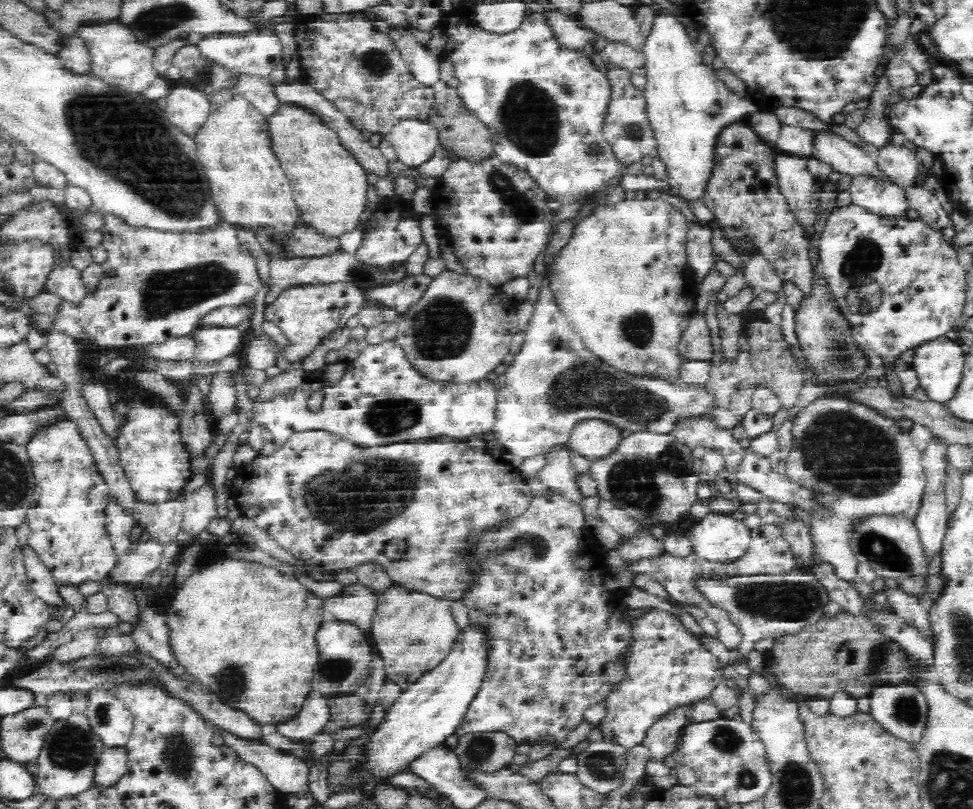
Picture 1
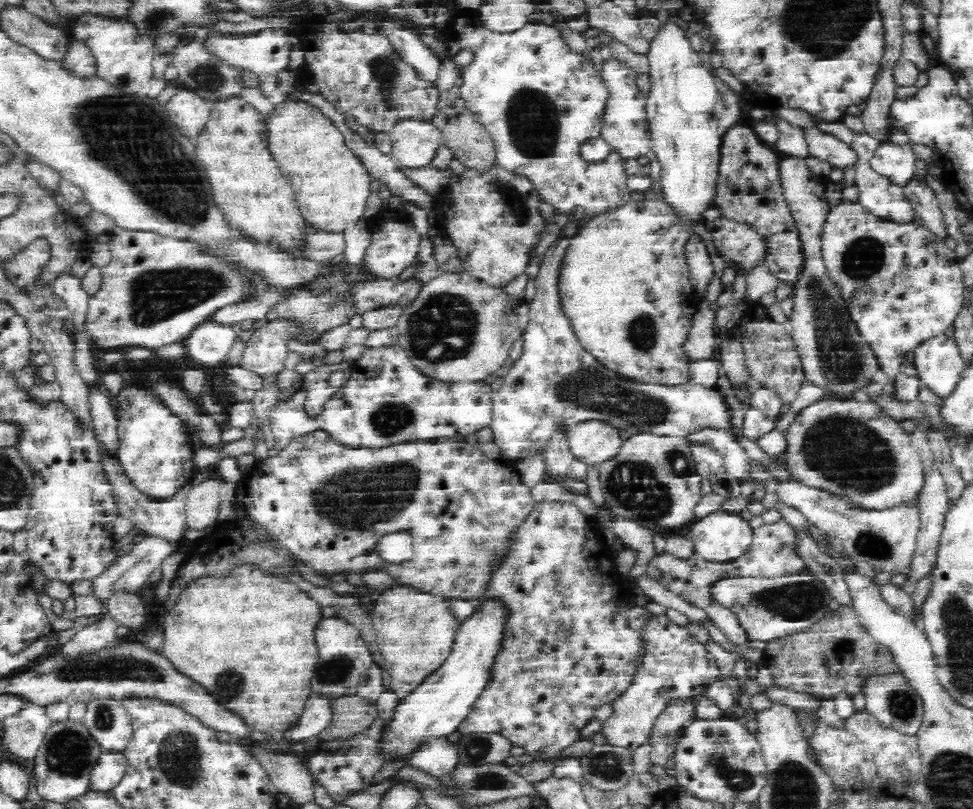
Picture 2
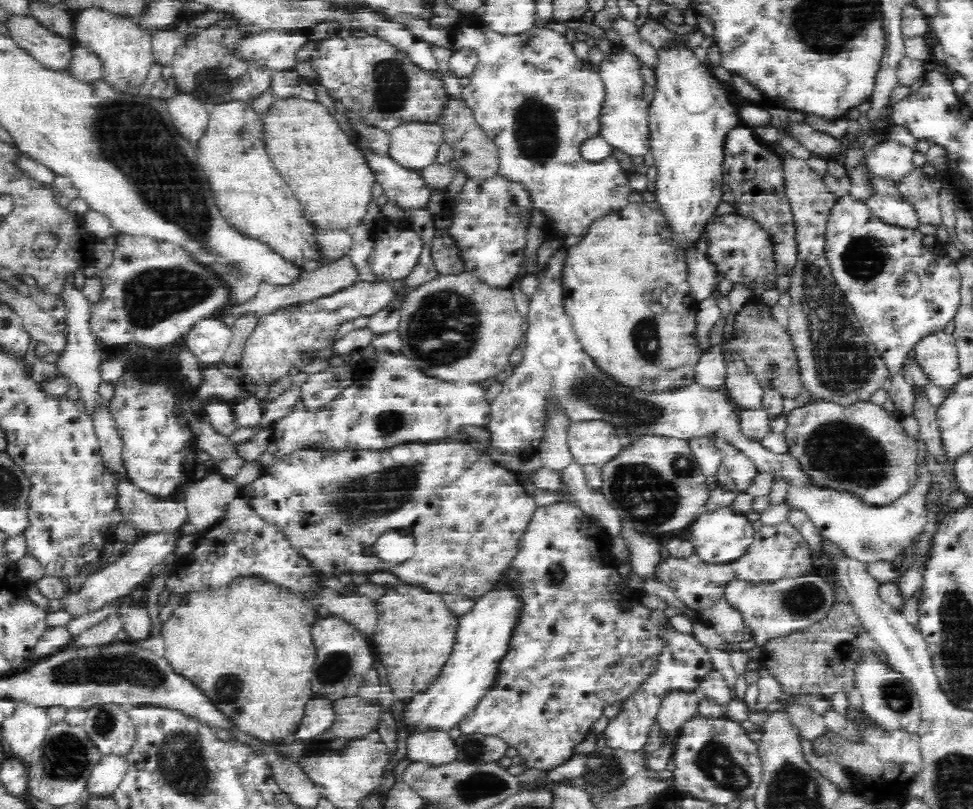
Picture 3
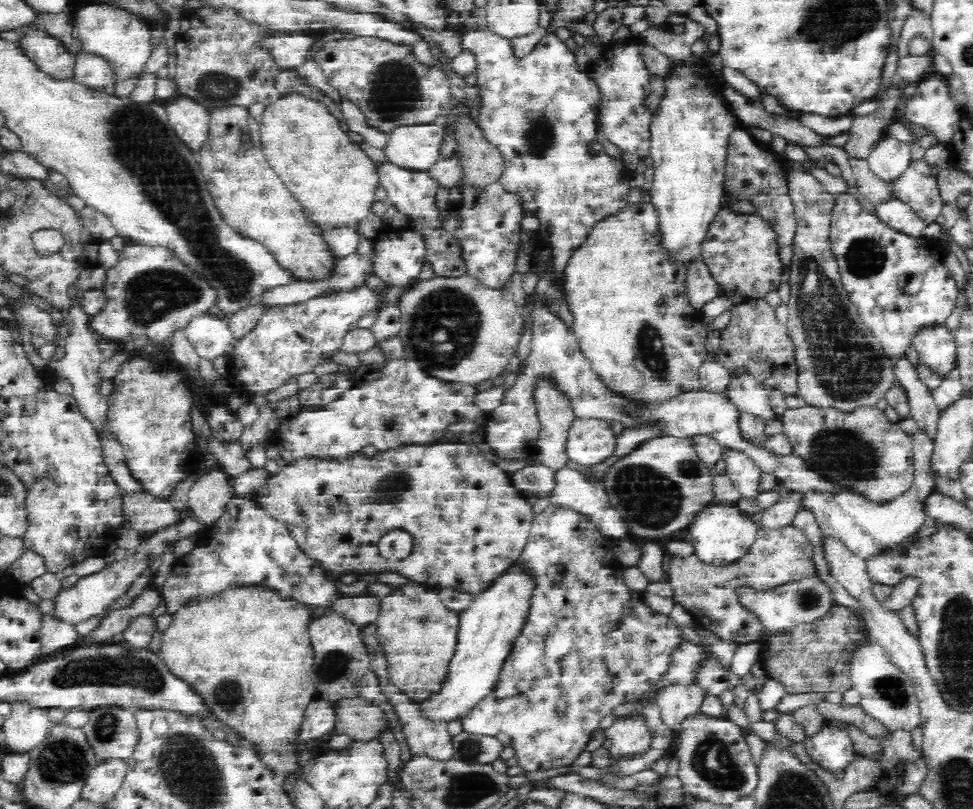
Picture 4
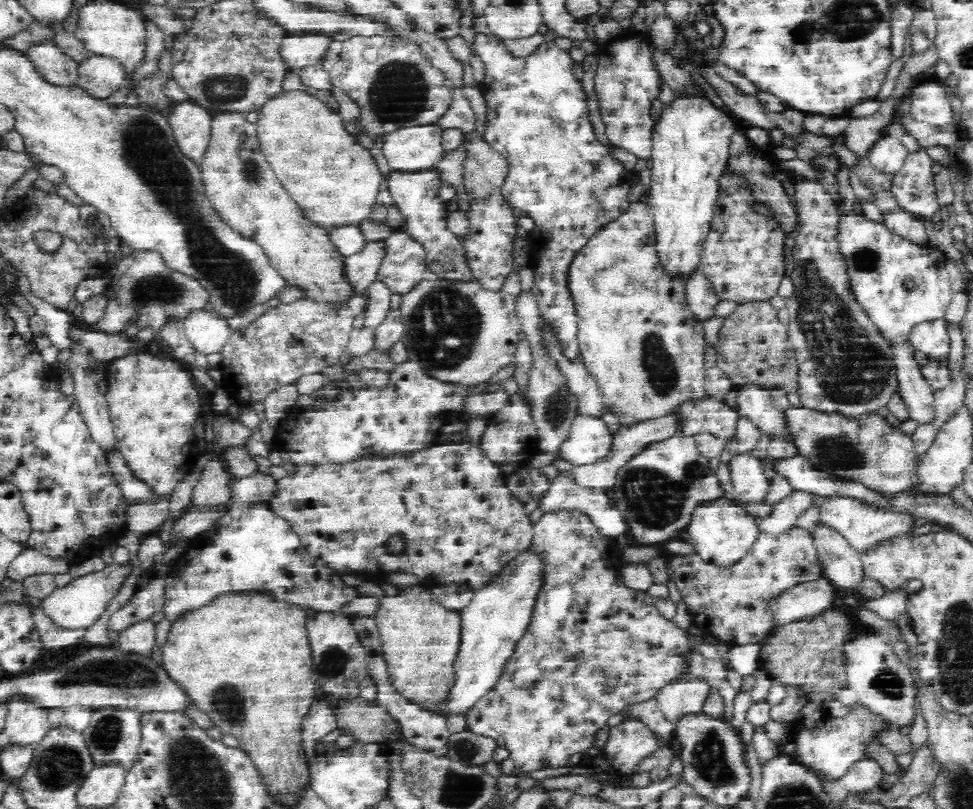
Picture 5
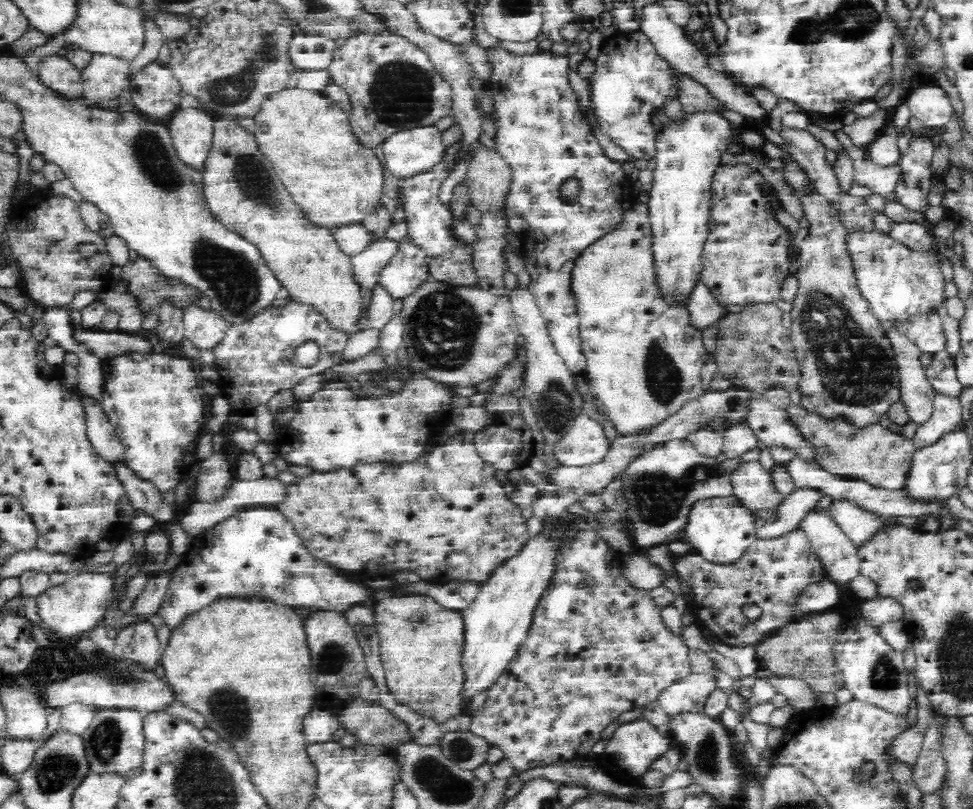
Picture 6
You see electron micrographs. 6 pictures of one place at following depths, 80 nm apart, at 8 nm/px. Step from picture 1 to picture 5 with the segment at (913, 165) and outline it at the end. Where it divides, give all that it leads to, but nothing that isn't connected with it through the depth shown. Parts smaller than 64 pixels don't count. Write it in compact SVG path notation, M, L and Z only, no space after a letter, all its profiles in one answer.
M884 134L867 154L867 159L876 172L886 176L894 176L902 170L904 160L908 158L909 151L904 147L900 139L892 135Z

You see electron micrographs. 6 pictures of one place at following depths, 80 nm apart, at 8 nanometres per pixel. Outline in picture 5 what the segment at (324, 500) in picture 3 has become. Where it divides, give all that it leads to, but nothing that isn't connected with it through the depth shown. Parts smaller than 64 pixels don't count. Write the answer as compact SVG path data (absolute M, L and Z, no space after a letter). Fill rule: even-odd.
M468 439L459 443L450 441L441 442L439 445L432 445L430 448L418 450L418 452L404 452L404 454L392 454L392 456L368 456L352 460L346 464L298 464L294 472L286 473L284 478L276 480L276 490L272 492L272 498L266 502L269 510L280 519L286 520L292 531L300 539L301 546L305 548L310 556L320 559L330 570L337 574L354 574L354 572L366 572L366 574L387 574L402 572L415 576L420 584L426 589L434 589L443 585L456 585L460 589L472 589L480 591L486 587L492 578L504 568L505 565L520 556L522 552L529 550L529 544L533 537L533 526L528 514L524 509L524 502L513 496L508 489L506 475L501 467L495 464ZM394 534L402 534L406 538L406 552L402 556L392 556L386 551L385 542Z

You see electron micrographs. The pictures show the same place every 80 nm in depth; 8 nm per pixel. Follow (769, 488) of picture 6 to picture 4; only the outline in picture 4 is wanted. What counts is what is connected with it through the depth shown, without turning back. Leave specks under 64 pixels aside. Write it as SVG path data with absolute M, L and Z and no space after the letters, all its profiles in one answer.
M722 447L722 456L726 459L725 473L742 498L756 498L758 480L762 472L746 454Z

